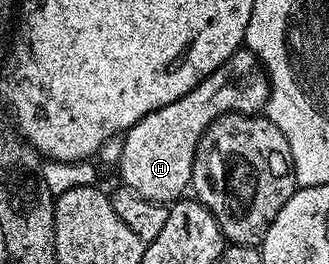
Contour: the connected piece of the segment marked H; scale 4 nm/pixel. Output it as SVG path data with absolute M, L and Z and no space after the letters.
M246 47L237 49L222 67L201 79L189 93L146 115L123 134L119 142L119 180L151 201L181 200L191 186L196 148L210 123L226 113L259 114L268 104L269 88L268 74L259 59Z

